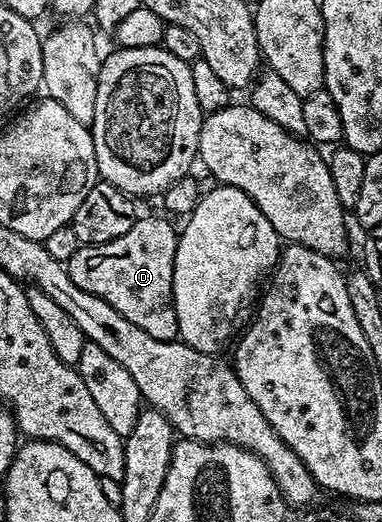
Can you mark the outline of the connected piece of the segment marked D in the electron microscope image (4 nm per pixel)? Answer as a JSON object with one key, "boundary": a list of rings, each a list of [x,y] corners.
{"boundary":[[[159,216],[136,219],[135,225],[121,238],[108,244],[81,246],[77,254],[66,261],[67,273],[81,290],[105,298],[105,302],[125,314],[133,326],[141,326],[145,334],[153,334],[158,340],[173,340],[179,334],[173,300],[173,264],[179,237],[177,228],[167,220]]]}

